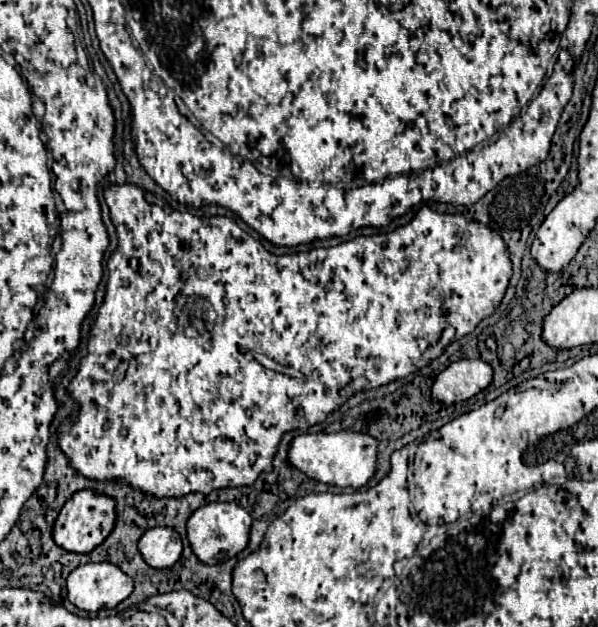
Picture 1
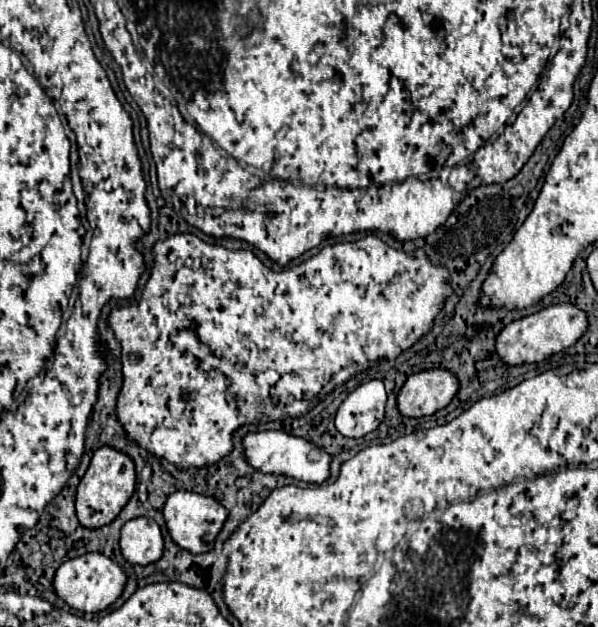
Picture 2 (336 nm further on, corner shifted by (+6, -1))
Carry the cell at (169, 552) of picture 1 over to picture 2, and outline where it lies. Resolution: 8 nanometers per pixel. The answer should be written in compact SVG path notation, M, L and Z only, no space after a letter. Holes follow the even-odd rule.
M150 518L128 520L122 528L120 548L122 556L130 564L148 566L158 562L164 552L164 538L160 526Z

